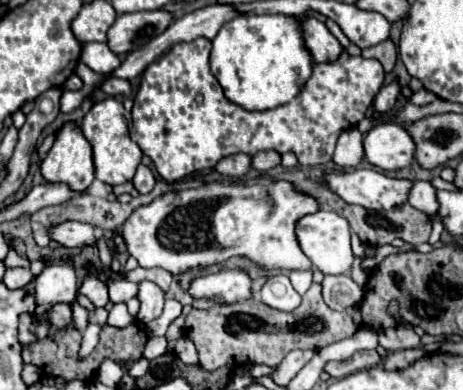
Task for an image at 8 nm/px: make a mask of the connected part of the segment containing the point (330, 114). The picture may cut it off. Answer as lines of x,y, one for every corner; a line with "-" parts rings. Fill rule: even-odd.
208,38
174,44
164,56
146,66
134,98
130,138
170,184
194,172
210,170
222,158
238,152
252,156
262,150
294,152
302,166
328,164
340,132
354,128
366,116
368,106
384,84
384,68
378,60
344,52
336,62
314,64
312,78
286,106
248,112
224,98
208,66
210,48
212,42
-
198,94
202,102
196,102

